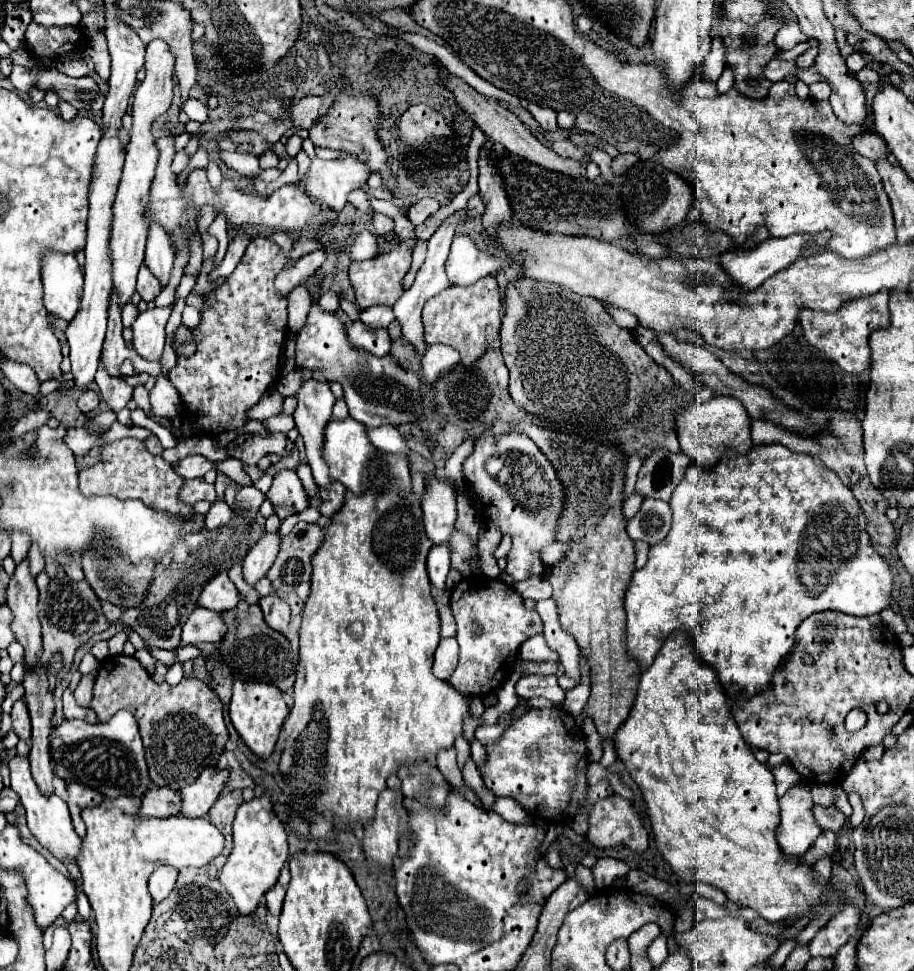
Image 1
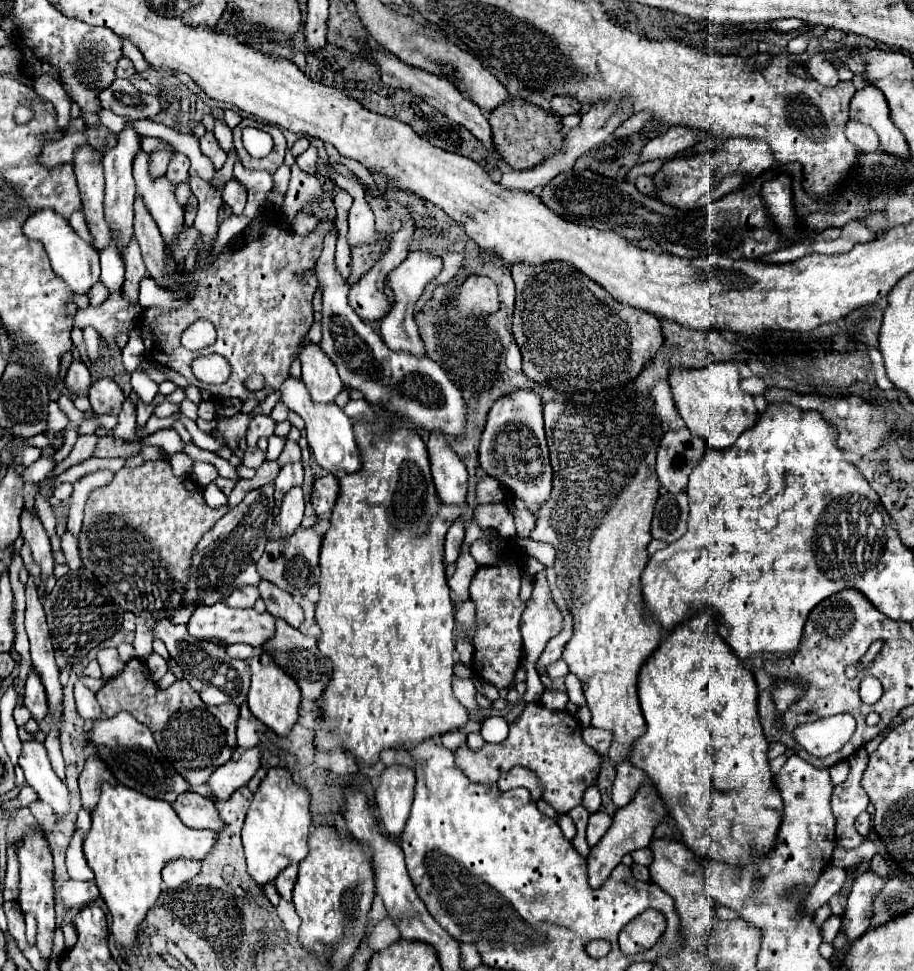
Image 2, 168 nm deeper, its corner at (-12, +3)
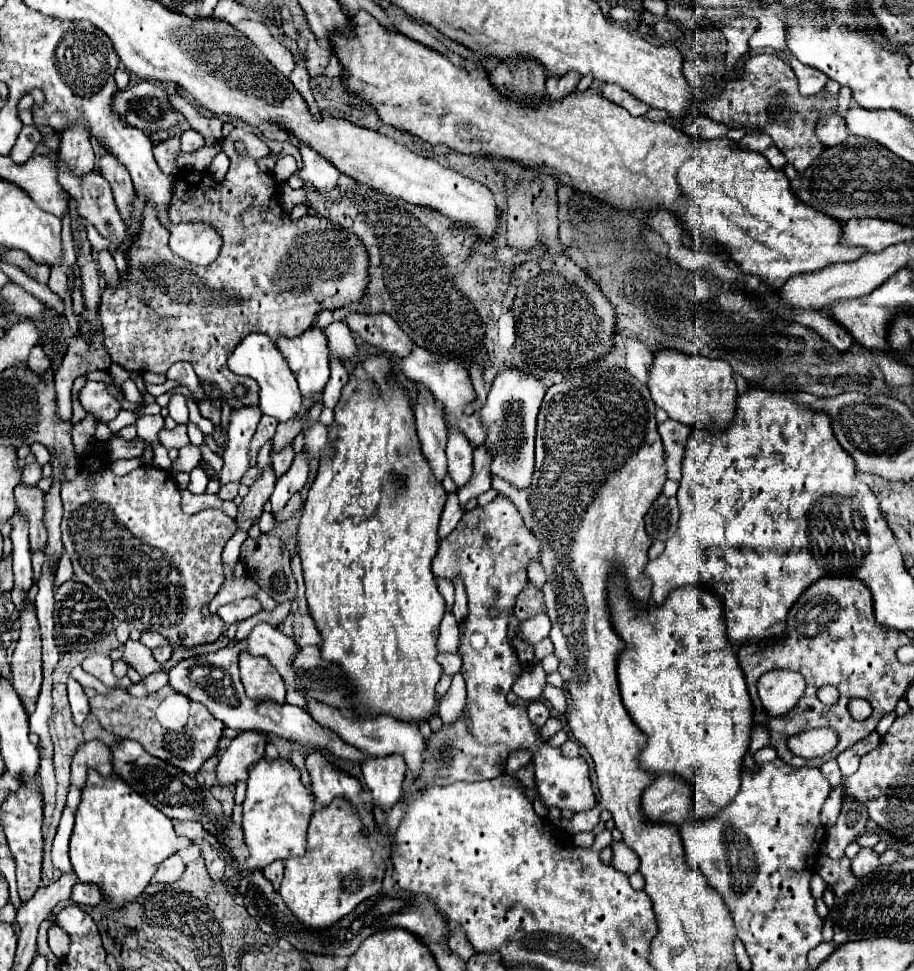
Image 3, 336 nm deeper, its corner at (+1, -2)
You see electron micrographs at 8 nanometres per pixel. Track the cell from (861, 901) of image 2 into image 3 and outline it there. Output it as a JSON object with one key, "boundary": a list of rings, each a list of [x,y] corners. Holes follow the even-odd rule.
{"boundary":[[[861,848],[861,852],[857,854],[857,858],[851,864],[851,872],[857,880],[863,880],[865,876],[869,876],[871,872],[875,872],[879,866],[877,854],[871,848]]]}

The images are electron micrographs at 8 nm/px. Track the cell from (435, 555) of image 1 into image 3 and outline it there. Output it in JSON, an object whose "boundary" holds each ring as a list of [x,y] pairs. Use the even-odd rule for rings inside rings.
{"boundary":[[[449,494],[443,516],[441,516],[441,522],[439,522],[439,540],[445,540],[445,536],[449,536],[457,528],[461,516],[463,516],[463,510],[459,508],[457,496]]]}

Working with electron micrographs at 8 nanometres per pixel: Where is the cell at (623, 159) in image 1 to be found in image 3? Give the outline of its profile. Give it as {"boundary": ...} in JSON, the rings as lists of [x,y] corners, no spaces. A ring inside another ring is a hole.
{"boundary":[[[697,116],[693,120],[693,124],[689,124],[685,128],[685,132],[693,134],[693,136],[699,136],[699,138],[705,138],[705,140],[713,140],[717,136],[725,136],[727,128],[723,124],[719,124],[719,122],[713,122],[713,120],[705,118],[705,116]]]}

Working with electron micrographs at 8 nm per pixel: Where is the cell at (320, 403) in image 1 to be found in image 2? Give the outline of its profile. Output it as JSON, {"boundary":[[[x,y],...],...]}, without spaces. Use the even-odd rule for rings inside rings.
{"boundary":[[[306,345],[302,347],[298,359],[302,363],[302,381],[306,383],[312,401],[332,403],[344,385],[330,357],[326,357],[318,345]]]}

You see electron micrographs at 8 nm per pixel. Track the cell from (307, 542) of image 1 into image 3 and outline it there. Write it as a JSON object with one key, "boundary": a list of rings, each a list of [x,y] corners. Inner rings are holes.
{"boundary":[[[261,534],[259,538],[247,538],[241,546],[241,560],[245,562],[247,576],[253,578],[273,600],[289,602],[297,594],[297,582],[291,572],[291,560],[289,560],[289,550],[281,542],[281,538],[271,536],[271,534]]]}

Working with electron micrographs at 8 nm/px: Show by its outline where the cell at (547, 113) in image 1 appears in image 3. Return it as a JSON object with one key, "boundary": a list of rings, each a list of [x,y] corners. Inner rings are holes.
{"boundary":[[[565,74],[561,78],[557,78],[557,76],[547,78],[547,98],[561,100],[561,98],[569,96],[575,90],[577,82],[579,82],[579,74]]]}

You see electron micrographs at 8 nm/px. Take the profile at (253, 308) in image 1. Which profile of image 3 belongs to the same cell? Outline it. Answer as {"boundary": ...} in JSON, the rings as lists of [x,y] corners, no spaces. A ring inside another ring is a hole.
{"boundary":[[[233,128],[233,132],[223,140],[223,150],[225,150],[225,154],[227,154],[229,160],[231,160],[231,166],[229,166],[229,172],[227,172],[225,180],[223,180],[223,182],[213,182],[213,178],[211,178],[209,174],[205,174],[205,172],[179,170],[177,176],[175,176],[177,182],[175,182],[175,186],[173,186],[173,200],[171,200],[171,206],[169,206],[169,218],[171,218],[173,224],[179,224],[179,222],[205,222],[205,224],[213,226],[213,228],[219,232],[219,236],[223,238],[223,246],[221,246],[221,252],[219,252],[217,260],[211,262],[209,266],[195,266],[195,264],[189,264],[187,260],[179,258],[177,254],[173,254],[173,252],[169,250],[169,230],[163,228],[163,226],[159,224],[159,220],[157,220],[157,210],[153,210],[153,204],[151,204],[151,202],[145,204],[141,234],[139,234],[139,238],[131,244],[131,250],[129,250],[129,280],[133,282],[133,286],[127,288],[127,286],[121,282],[121,286],[119,286],[117,290],[109,290],[109,288],[107,288],[107,290],[103,292],[103,296],[101,296],[99,320],[101,320],[101,326],[103,326],[105,348],[107,348],[109,356],[111,356],[111,360],[117,362],[119,366],[123,366],[125,370],[137,372],[137,374],[143,374],[143,372],[165,374],[167,368],[169,368],[175,360],[191,362],[193,368],[195,368],[195,372],[197,372],[197,376],[199,376],[199,380],[201,380],[201,382],[211,382],[213,388],[219,388],[219,390],[223,392],[223,400],[231,406],[231,410],[239,410],[239,408],[245,408],[245,406],[259,406],[259,386],[257,386],[257,382],[255,382],[253,378],[249,378],[249,376],[239,376],[239,374],[233,374],[233,372],[229,370],[227,360],[229,360],[231,352],[235,350],[235,346],[237,346],[245,336],[249,336],[249,334],[253,334],[253,332],[267,334],[273,342],[277,342],[277,338],[281,338],[281,336],[285,336],[285,338],[289,338],[289,336],[299,336],[299,334],[303,334],[305,330],[311,328],[315,316],[317,316],[321,310],[325,310],[325,308],[335,310],[335,308],[339,308],[339,306],[343,306],[343,304],[349,304],[349,302],[353,302],[353,300],[359,300],[361,294],[363,294],[363,290],[365,290],[365,286],[367,286],[367,272],[365,272],[365,270],[367,270],[367,252],[365,252],[365,248],[361,246],[361,242],[357,240],[357,236],[343,232],[337,224],[331,224],[331,222],[329,222],[327,218],[323,218],[323,216],[309,216],[309,214],[307,214],[307,216],[303,216],[299,222],[291,222],[289,214],[281,208],[279,200],[275,200],[275,198],[277,198],[277,182],[275,182],[275,178],[273,178],[269,172],[261,172],[259,166],[255,164],[257,158],[265,158],[265,156],[271,154],[269,146],[267,146],[255,132],[251,132],[249,128]],[[235,140],[243,140],[243,142],[245,142],[245,146],[247,146],[247,154],[245,154],[245,156],[239,156],[239,154],[235,152],[235,146],[233,146]],[[279,278],[311,278],[311,282],[309,282],[307,286],[295,286],[295,288],[291,288],[291,290],[277,290],[277,280],[279,280]],[[235,384],[245,384],[245,386],[249,388],[245,400],[233,400],[233,386],[235,386]]]}

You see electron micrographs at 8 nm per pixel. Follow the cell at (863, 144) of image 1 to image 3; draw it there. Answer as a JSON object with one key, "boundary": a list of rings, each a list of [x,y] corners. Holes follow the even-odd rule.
{"boundary":[[[825,116],[817,124],[817,136],[825,146],[837,146],[849,138],[849,130],[845,126],[845,120],[841,116]]]}

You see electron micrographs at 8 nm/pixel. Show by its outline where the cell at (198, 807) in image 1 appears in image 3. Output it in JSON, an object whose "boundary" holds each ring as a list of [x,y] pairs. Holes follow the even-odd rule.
{"boundary":[[[241,732],[221,754],[217,764],[217,784],[233,786],[245,782],[249,768],[263,758],[267,738],[259,732]]]}

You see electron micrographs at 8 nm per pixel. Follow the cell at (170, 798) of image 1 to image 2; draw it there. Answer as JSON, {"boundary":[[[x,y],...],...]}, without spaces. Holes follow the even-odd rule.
{"boundary":[[[182,793],[182,797],[178,797],[172,803],[172,807],[180,815],[180,819],[186,827],[212,829],[216,833],[224,829],[224,821],[220,819],[214,803],[204,799],[198,793]]]}

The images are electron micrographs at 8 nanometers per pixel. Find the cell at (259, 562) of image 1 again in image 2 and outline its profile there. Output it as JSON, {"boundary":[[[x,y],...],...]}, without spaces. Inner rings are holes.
{"boundary":[[[294,487],[284,495],[282,507],[280,507],[280,529],[282,535],[288,537],[300,527],[300,521],[304,517],[304,499],[302,499],[302,489]]]}

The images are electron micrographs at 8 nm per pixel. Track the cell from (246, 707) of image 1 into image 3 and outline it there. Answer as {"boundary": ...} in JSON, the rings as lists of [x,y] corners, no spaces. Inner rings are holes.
{"boundary":[[[245,650],[239,654],[239,672],[245,692],[253,700],[273,700],[285,704],[285,684],[279,672],[263,656],[251,656]]]}

